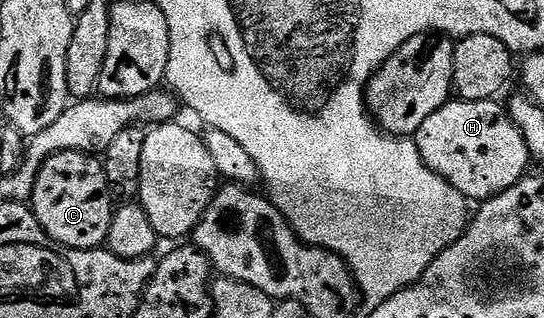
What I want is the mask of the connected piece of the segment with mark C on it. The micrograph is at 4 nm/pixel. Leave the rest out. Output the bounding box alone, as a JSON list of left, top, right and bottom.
[31,152,115,248]

